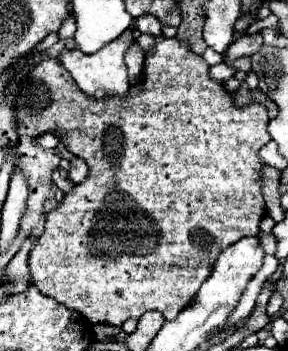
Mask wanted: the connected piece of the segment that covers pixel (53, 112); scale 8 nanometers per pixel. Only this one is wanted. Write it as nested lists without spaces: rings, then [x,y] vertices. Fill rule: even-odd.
[[[164,36],[156,38],[156,48],[146,56],[146,62],[144,62],[142,84],[144,88],[138,98],[124,96],[124,100],[88,100],[88,96],[84,96],[84,92],[80,92],[76,84],[72,84],[72,76],[68,76],[68,70],[60,62],[44,60],[28,74],[28,78],[20,86],[20,98],[16,104],[16,118],[20,124],[20,130],[18,130],[20,134],[38,136],[44,132],[58,132],[66,148],[78,158],[82,158],[90,168],[88,178],[76,184],[76,188],[68,192],[64,200],[52,212],[48,212],[44,234],[38,238],[36,246],[32,248],[28,266],[32,274],[32,284],[36,284],[36,288],[44,296],[50,296],[66,304],[68,308],[78,310],[92,324],[120,326],[128,318],[140,320],[140,316],[148,310],[162,312],[166,320],[176,318],[180,308],[186,308],[192,302],[192,298],[200,290],[200,284],[212,274],[212,264],[216,262],[216,256],[220,256],[220,252],[228,244],[234,244],[236,240],[240,240],[240,236],[256,236],[258,224],[266,214],[266,204],[264,204],[260,184],[258,184],[260,168],[264,166],[262,160],[258,158],[258,150],[270,140],[266,108],[262,104],[250,104],[246,108],[236,108],[232,104],[230,92],[224,90],[224,84],[210,80],[208,64],[202,60],[202,56],[190,52],[188,46],[180,42],[178,38],[164,38]]]

